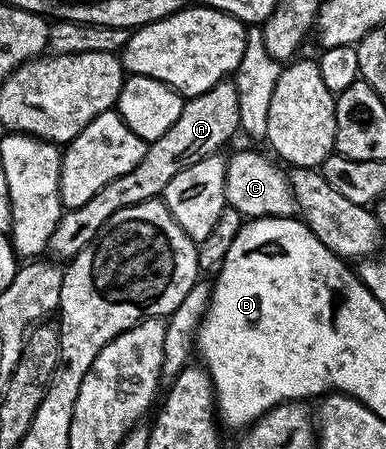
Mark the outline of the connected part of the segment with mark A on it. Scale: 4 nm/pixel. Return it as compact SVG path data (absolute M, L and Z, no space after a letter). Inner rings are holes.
M232 79L219 81L217 85L210 87L210 91L187 98L182 107L182 115L178 115L174 127L170 127L166 135L149 144L142 163L138 163L134 171L126 171L126 175L106 183L106 187L102 187L102 191L98 191L98 195L94 195L90 203L82 203L82 207L61 212L60 221L54 227L54 235L50 235L47 252L53 253L53 258L76 257L78 251L86 248L94 239L94 235L98 235L110 215L134 203L157 200L163 194L166 183L170 183L170 179L174 179L178 171L186 171L190 163L198 163L198 159L206 159L210 155L220 153L223 145L235 133L237 135L239 129L238 91Z

